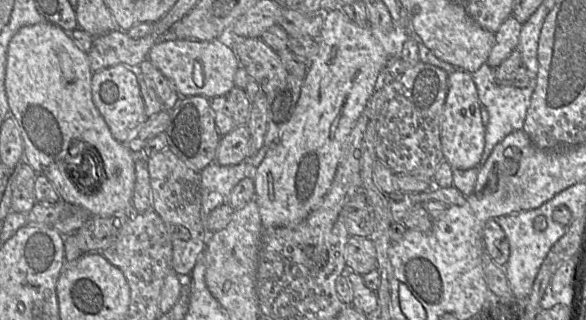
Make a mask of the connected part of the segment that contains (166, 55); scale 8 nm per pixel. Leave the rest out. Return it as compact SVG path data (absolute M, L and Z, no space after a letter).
M228 35L210 41L160 40L151 48L148 59L176 87L180 99L200 95L212 100L226 94L235 87L234 76L240 66Z

